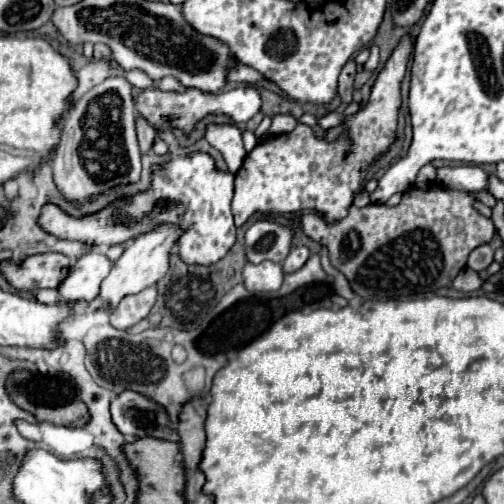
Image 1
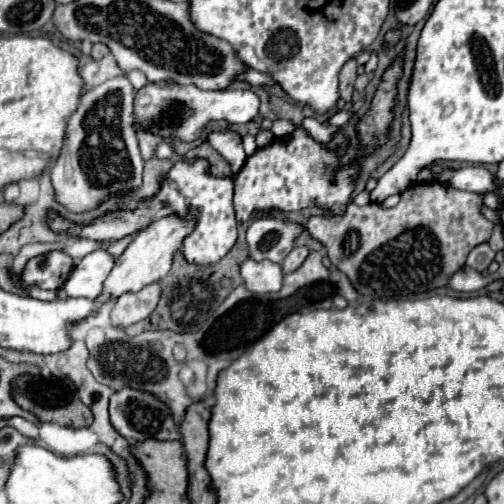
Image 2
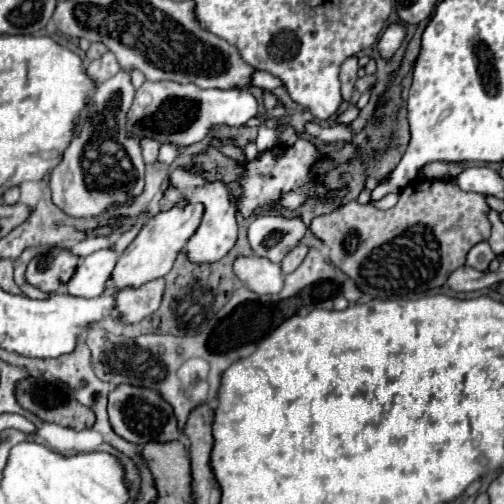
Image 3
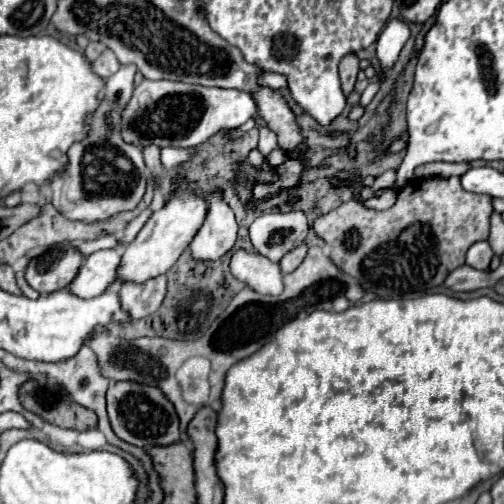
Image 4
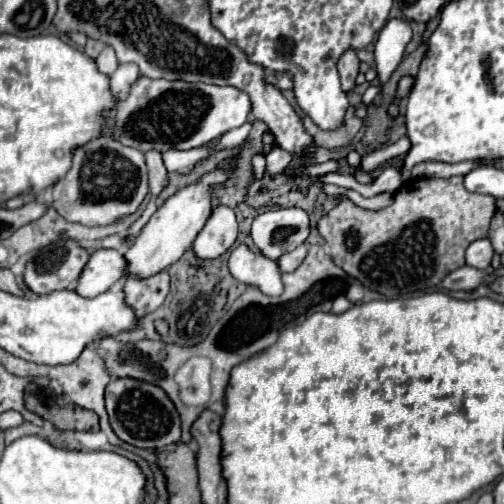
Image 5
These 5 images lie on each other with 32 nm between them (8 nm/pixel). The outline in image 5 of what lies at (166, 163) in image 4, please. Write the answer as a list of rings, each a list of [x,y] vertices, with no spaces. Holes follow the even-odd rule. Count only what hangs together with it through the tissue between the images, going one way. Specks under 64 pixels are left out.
[[[194,148],[194,150],[168,150],[162,154],[164,166],[168,168],[168,172],[188,172],[192,170],[192,166],[202,160],[204,156],[208,156],[210,150],[208,148]]]

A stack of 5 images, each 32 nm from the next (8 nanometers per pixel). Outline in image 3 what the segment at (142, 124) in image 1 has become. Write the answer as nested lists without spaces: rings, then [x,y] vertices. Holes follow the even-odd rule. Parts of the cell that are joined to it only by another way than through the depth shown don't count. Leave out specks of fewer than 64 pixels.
[[[142,140],[140,148],[142,148],[142,156],[144,156],[146,164],[150,164],[150,162],[154,162],[158,158],[160,144],[156,144],[156,140]]]

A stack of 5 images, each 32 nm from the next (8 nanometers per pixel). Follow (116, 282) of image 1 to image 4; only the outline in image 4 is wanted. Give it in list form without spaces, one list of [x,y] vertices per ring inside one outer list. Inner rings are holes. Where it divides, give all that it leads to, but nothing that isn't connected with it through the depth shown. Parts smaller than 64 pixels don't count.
[[[182,192],[180,196],[172,198],[162,210],[150,216],[150,220],[138,232],[134,242],[124,250],[120,268],[116,268],[116,282],[142,284],[152,276],[166,274],[174,266],[178,256],[184,252],[184,248],[190,244],[198,228],[202,226],[204,216],[206,216],[206,202],[198,198],[196,192]]]

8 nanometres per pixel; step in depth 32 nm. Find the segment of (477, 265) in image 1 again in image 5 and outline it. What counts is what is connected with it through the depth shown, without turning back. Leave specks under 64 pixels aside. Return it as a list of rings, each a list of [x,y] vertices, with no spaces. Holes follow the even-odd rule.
[[[482,238],[482,240],[476,240],[468,246],[466,264],[472,268],[478,268],[478,270],[486,270],[490,266],[492,256],[494,256],[494,250],[490,246],[490,240]]]

